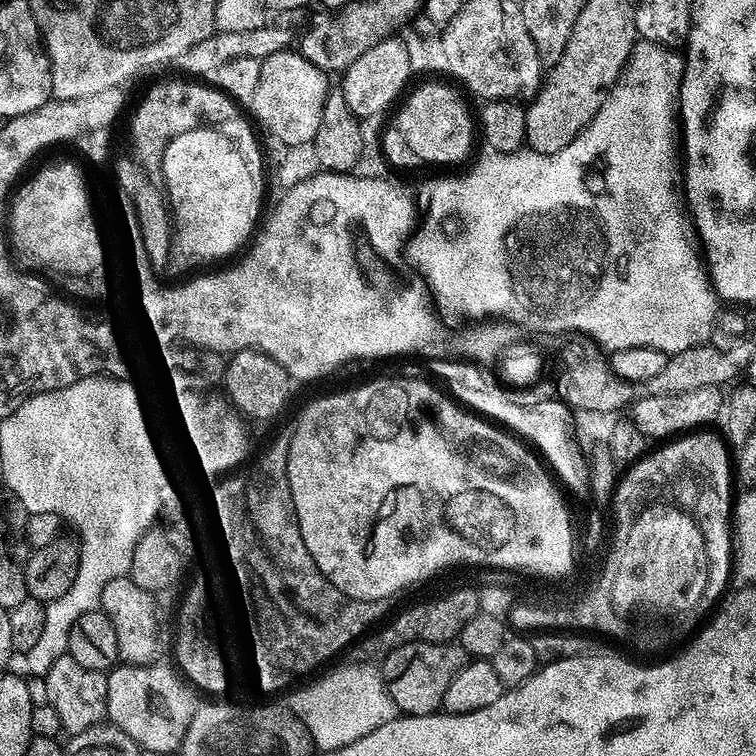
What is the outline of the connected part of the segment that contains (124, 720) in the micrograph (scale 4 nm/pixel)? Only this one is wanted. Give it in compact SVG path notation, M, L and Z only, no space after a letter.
M157 666L119 667L113 667L107 673L106 716L112 727L117 728L145 753L179 753L186 730L192 721L193 689L172 668L173 673L168 668L156 668Z

